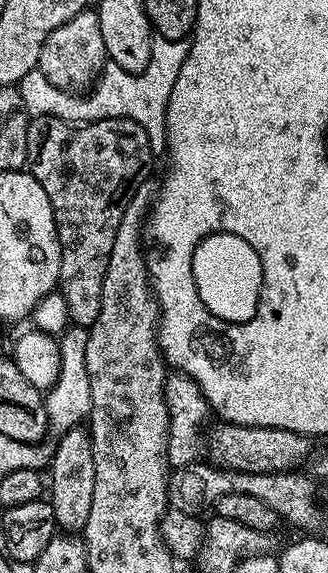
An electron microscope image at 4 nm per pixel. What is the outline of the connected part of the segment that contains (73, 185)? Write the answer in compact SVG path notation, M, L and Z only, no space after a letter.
M36 117L31 120L28 127L28 147L26 148L26 164L28 171L36 179L36 183L40 183L40 187L44 187L44 191L48 194L48 203L52 203L52 211L56 219L56 231L58 232L58 242L60 243L60 275L58 276L58 289L67 305L67 315L73 324L88 327L92 323L96 323L96 315L100 315L100 295L104 287L104 271L108 271L108 255L112 255L112 243L116 240L116 231L120 227L120 219L124 219L124 211L128 207L128 203L132 199L132 195L136 195L136 191L151 176L150 168L156 161L156 155L152 151L152 147L148 143L148 135L144 131L144 127L140 127L140 123L136 123L132 119L100 119L99 121L65 121L64 119L56 119L55 117Z

